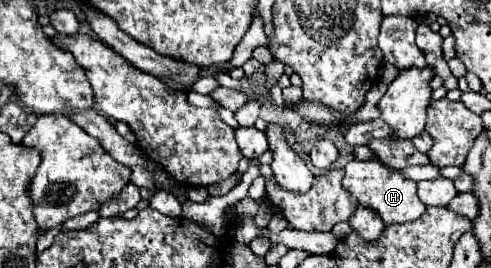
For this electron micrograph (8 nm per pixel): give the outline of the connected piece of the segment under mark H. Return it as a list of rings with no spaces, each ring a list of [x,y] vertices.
[[[352,160],[346,164],[346,174],[344,174],[344,188],[366,208],[376,210],[384,224],[400,224],[400,222],[412,222],[420,218],[426,210],[426,206],[420,202],[416,194],[416,182],[410,178],[404,178],[398,170],[390,170],[378,160]]]

